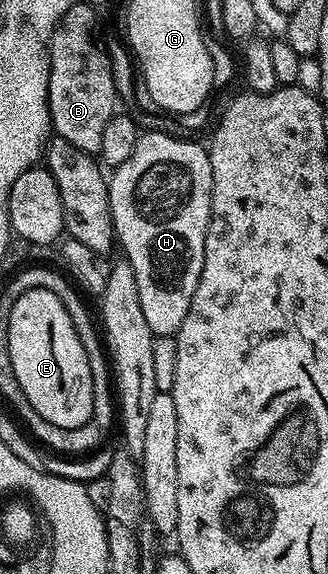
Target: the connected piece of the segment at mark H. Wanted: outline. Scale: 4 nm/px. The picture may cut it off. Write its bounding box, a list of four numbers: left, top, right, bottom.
[108,131,212,336]

